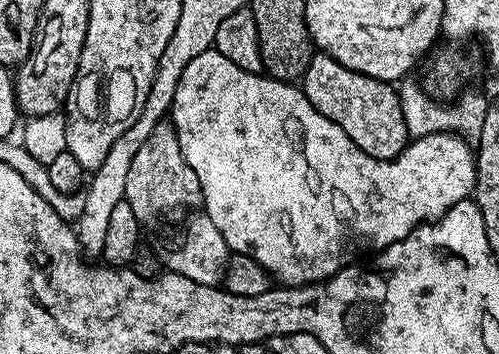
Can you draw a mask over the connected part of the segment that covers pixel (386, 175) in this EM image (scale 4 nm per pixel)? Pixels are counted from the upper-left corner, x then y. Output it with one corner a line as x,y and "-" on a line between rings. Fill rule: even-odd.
217,49
201,52
187,65
185,72
181,72
181,84
177,84
177,92
173,96
173,104
169,111
169,121
175,127
181,152
197,172
197,180
203,189
202,209
217,224
217,232
225,236
228,251
237,254
248,254
257,260
284,286
309,286
312,282
325,282
336,272
345,269
356,261
359,250
378,252
389,244
397,244
397,240
405,240
409,232
417,227
430,224
440,218
453,204
466,202
475,192
475,164
476,155
466,138
457,133
435,134
408,141
407,147
396,158
374,158
366,154
333,120
321,116
313,104
303,95
298,85
289,82
279,82
276,78
267,77
266,73
247,74
245,68
237,68
233,60
225,60

